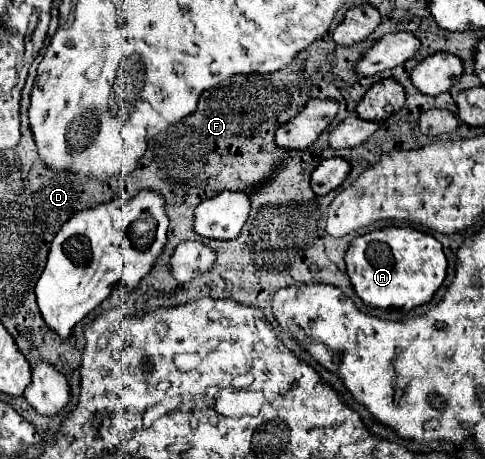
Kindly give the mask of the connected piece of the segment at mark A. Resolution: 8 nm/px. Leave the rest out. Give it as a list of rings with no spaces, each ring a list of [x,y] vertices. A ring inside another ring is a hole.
[[[385,228],[355,238],[345,254],[345,264],[357,296],[367,306],[381,310],[413,310],[431,302],[447,276],[447,258],[441,242],[415,228]]]

